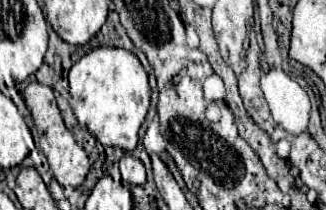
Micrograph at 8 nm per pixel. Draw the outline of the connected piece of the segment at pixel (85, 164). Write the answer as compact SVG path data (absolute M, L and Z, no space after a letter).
M33 81L25 87L23 91L23 99L25 99L25 105L35 121L35 127L37 127L37 135L39 135L39 145L51 165L51 171L53 171L53 177L63 185L63 187L79 187L83 181L85 181L85 175L89 171L89 159L87 159L87 153L81 145L75 143L73 135L67 131L65 123L63 123L63 117L59 113L59 107L55 103L55 95L51 91L49 85L43 85L39 81Z

